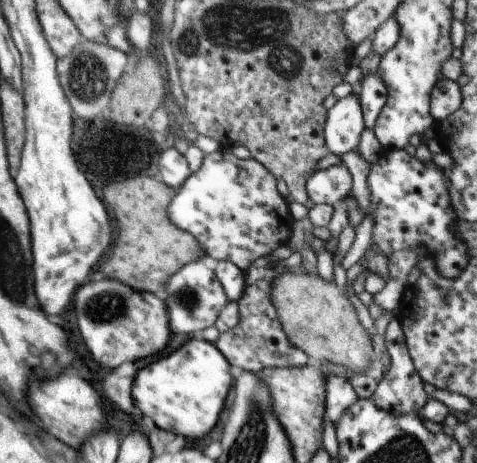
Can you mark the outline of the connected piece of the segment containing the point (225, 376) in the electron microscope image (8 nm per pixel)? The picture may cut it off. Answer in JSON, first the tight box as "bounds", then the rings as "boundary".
{"bounds":[131,338,233,438],"boundary":[[[193,338],[169,356],[139,370],[133,380],[131,396],[135,406],[158,428],[185,438],[201,438],[219,420],[233,382],[230,367],[229,361],[213,343]]]}

